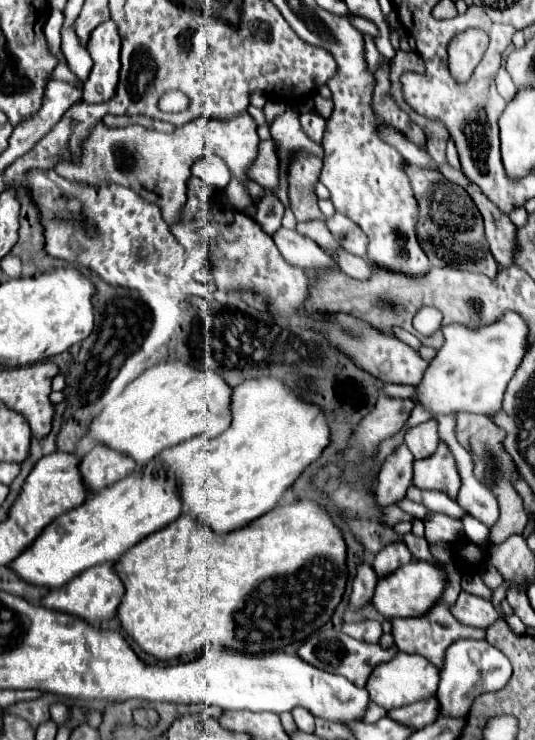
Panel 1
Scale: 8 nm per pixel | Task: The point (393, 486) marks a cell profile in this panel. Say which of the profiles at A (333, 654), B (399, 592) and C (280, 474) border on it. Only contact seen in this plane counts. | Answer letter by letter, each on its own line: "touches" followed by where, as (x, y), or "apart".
A: apart
B: apart
C: apart

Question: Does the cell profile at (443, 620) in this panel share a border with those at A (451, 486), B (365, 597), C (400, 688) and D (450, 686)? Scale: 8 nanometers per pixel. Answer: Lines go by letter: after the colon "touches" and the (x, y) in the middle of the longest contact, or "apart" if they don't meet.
A: apart
B: apart
C: touches (421, 658)
D: touches (455, 641)

